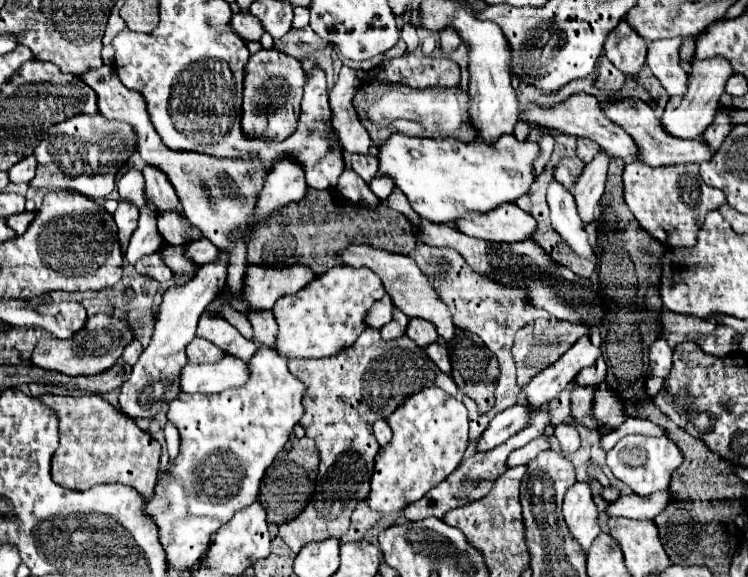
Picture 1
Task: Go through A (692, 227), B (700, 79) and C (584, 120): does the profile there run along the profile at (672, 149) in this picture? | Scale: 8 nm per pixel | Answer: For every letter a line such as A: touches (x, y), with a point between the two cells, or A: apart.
A: touches (666, 165)
B: touches (673, 135)
C: touches (623, 130)

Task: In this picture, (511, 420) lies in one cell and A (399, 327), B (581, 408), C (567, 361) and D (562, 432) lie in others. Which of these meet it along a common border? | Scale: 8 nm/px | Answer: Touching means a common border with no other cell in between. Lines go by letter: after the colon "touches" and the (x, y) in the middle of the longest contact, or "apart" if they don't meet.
A: apart
B: apart
C: touches (526, 403)
D: apart

